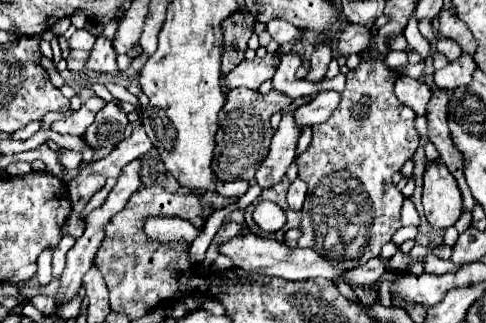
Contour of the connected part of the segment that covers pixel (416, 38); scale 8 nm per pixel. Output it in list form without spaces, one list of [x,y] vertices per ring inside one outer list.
[[[410,18],[410,24],[406,26],[404,38],[408,40],[408,44],[410,44],[422,58],[428,58],[428,54],[430,54],[430,44],[422,38],[422,34],[420,34],[420,30],[418,30],[418,22],[414,20],[414,18]]]

